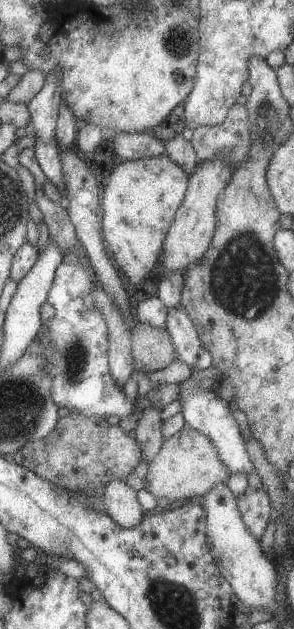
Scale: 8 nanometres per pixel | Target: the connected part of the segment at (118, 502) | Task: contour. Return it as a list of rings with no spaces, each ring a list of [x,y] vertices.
[[[113,478],[104,494],[105,513],[121,528],[131,529],[144,520],[145,512],[139,504],[138,492],[121,478]]]

